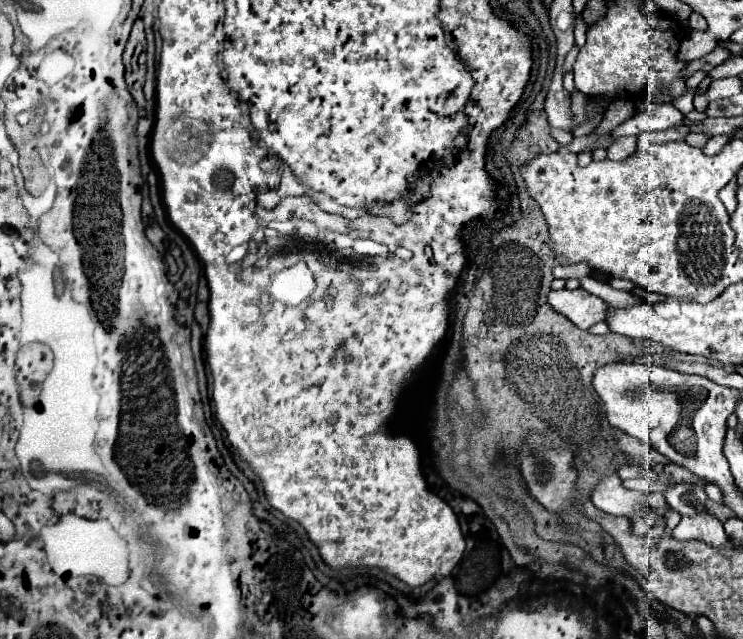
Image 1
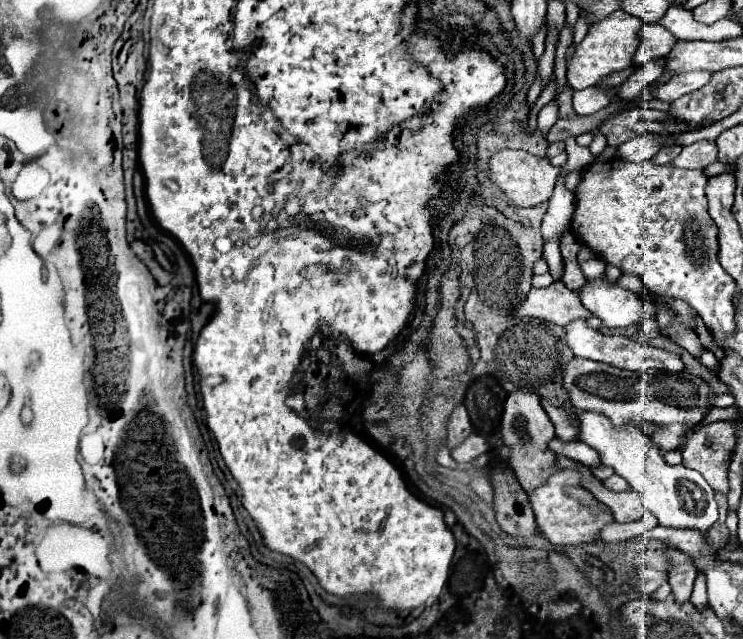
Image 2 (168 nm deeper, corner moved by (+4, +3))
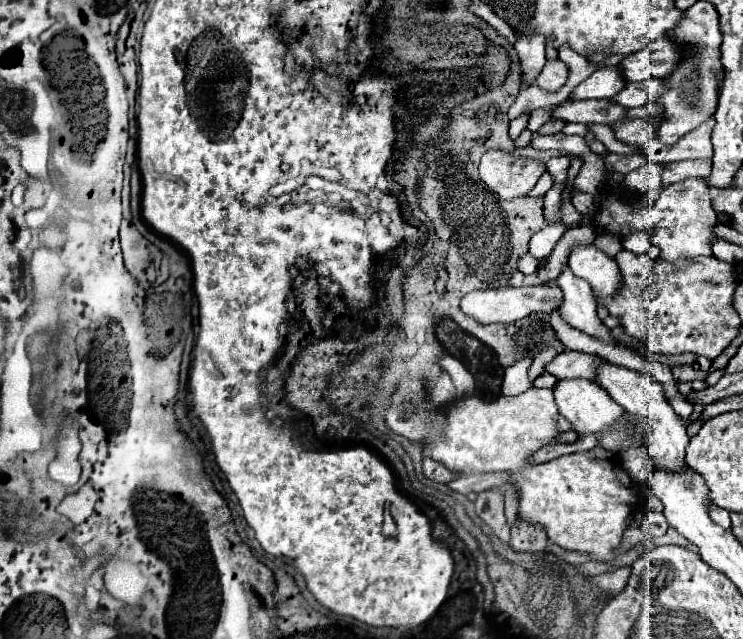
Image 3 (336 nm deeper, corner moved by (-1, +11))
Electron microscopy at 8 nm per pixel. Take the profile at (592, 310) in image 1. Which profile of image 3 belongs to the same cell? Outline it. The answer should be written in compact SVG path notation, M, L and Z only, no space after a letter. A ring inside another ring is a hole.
M544 284L544 286L526 286L526 288L496 288L496 290L476 290L462 298L462 312L468 316L474 316L480 324L492 324L492 322L516 322L522 318L528 318L530 314L544 312L552 314L562 304L562 292L556 284Z

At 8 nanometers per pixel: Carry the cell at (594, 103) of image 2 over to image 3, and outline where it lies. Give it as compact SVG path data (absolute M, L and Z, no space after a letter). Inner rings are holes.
M556 105L533 110L530 114L527 128L535 133L543 124L551 119L551 112L555 107Z

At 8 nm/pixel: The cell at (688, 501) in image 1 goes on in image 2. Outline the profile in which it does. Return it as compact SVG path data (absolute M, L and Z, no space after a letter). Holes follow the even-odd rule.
M581 410L579 418L579 440L599 452L599 460L605 466L611 466L615 474L625 478L633 490L637 490L643 498L643 504L657 516L661 526L669 528L683 528L683 530L697 530L703 536L709 534L709 528L717 520L717 502L713 488L705 482L705 478L681 466L669 466L663 460L659 448L655 448L653 440L643 434L639 428L623 424L621 428L613 426L613 422L599 414Z

